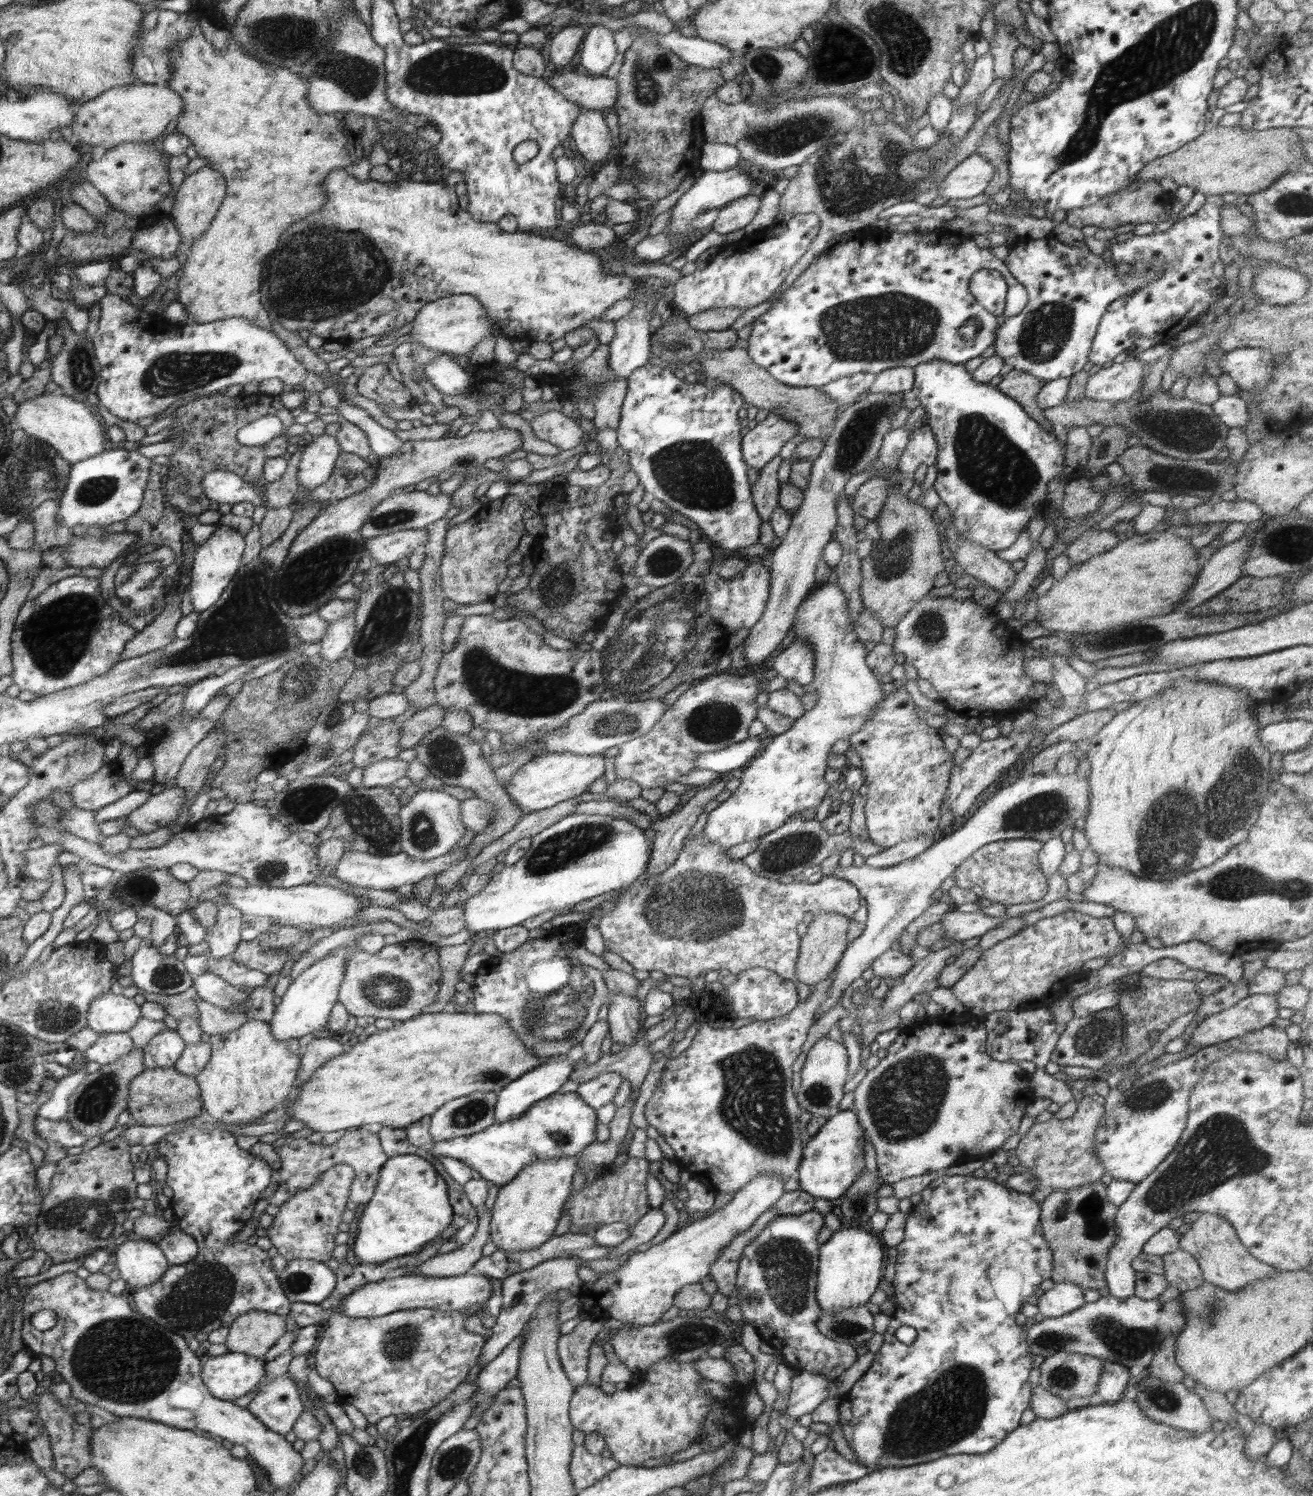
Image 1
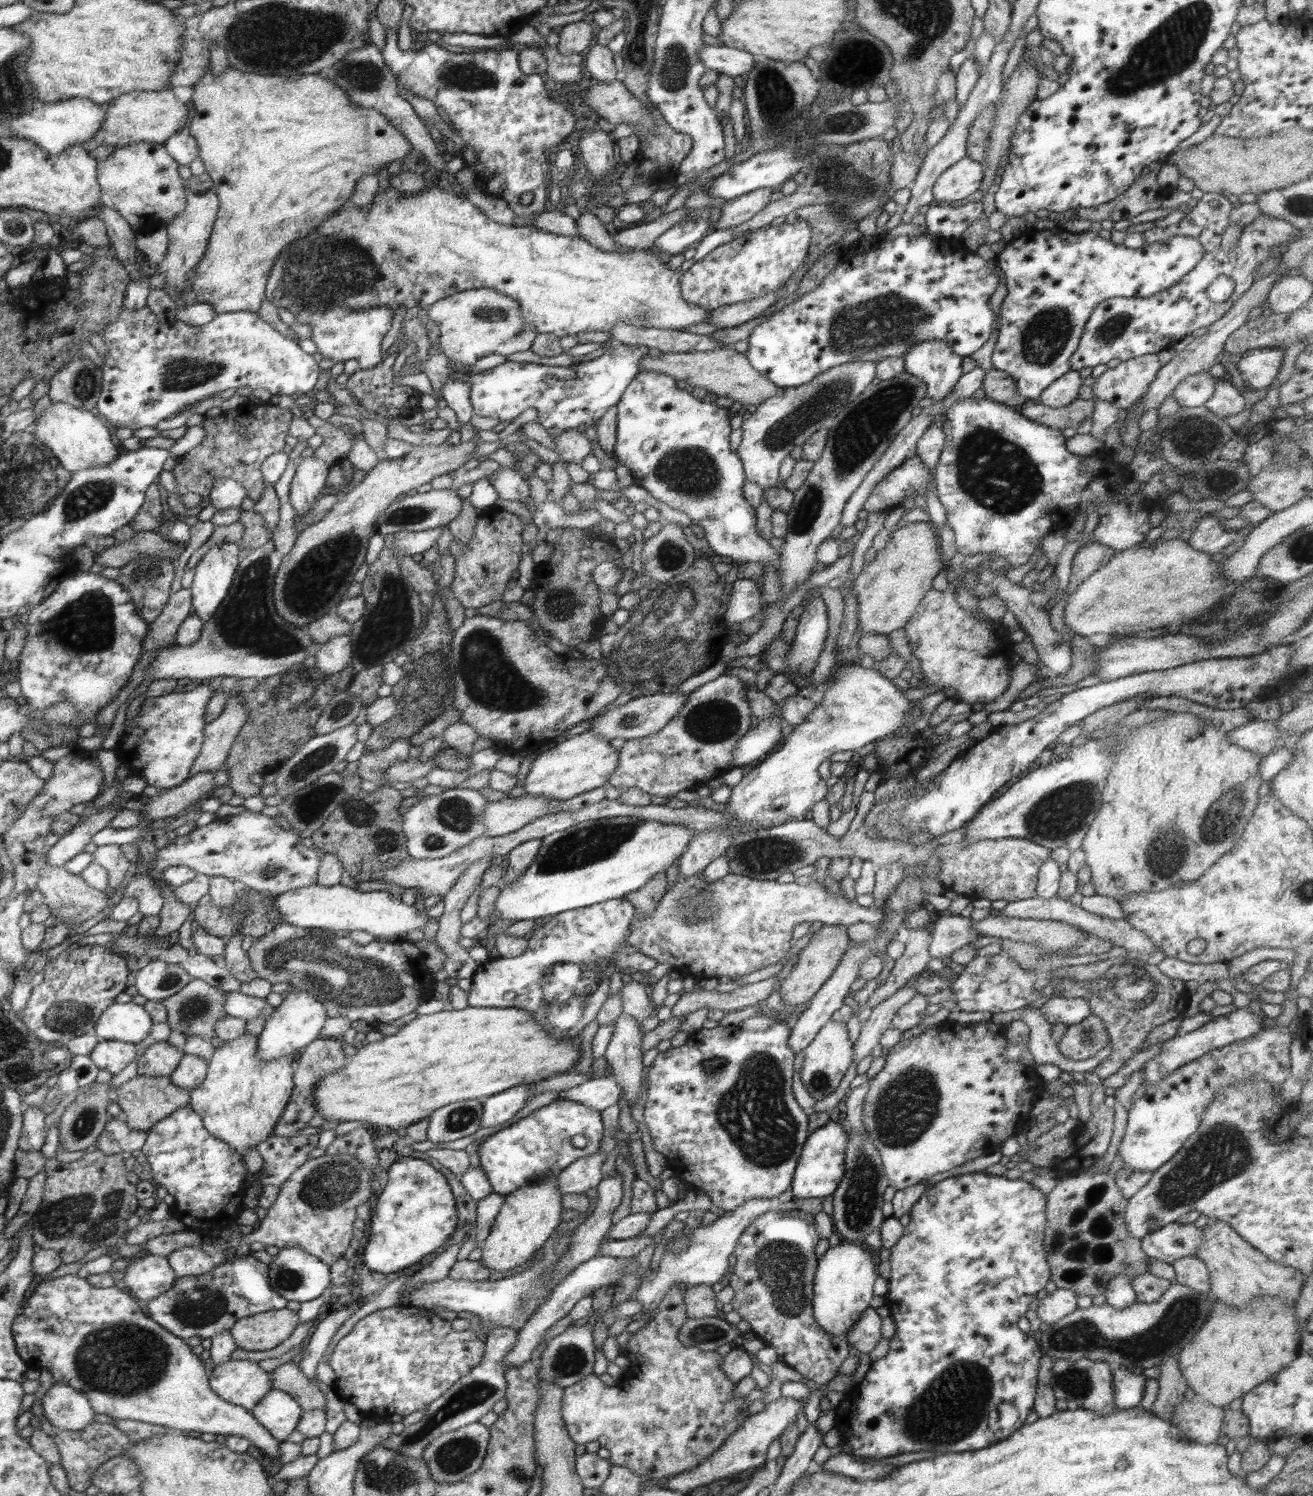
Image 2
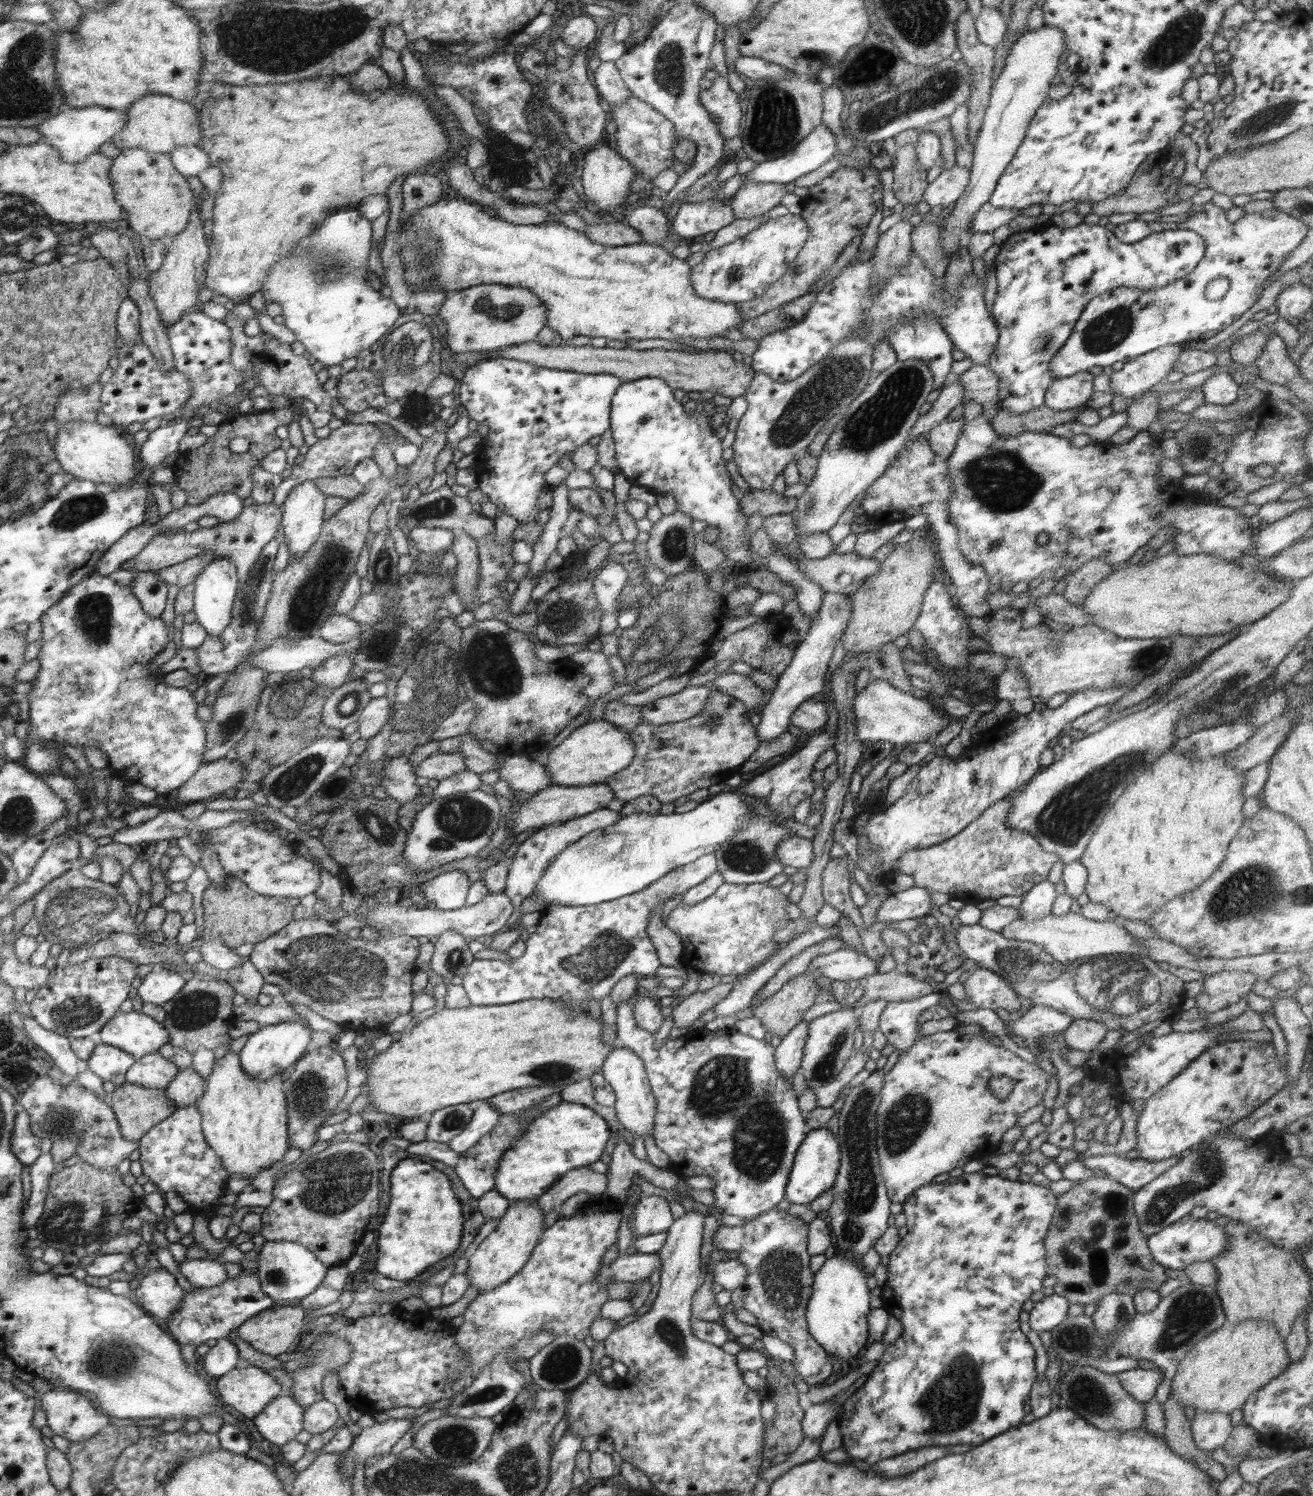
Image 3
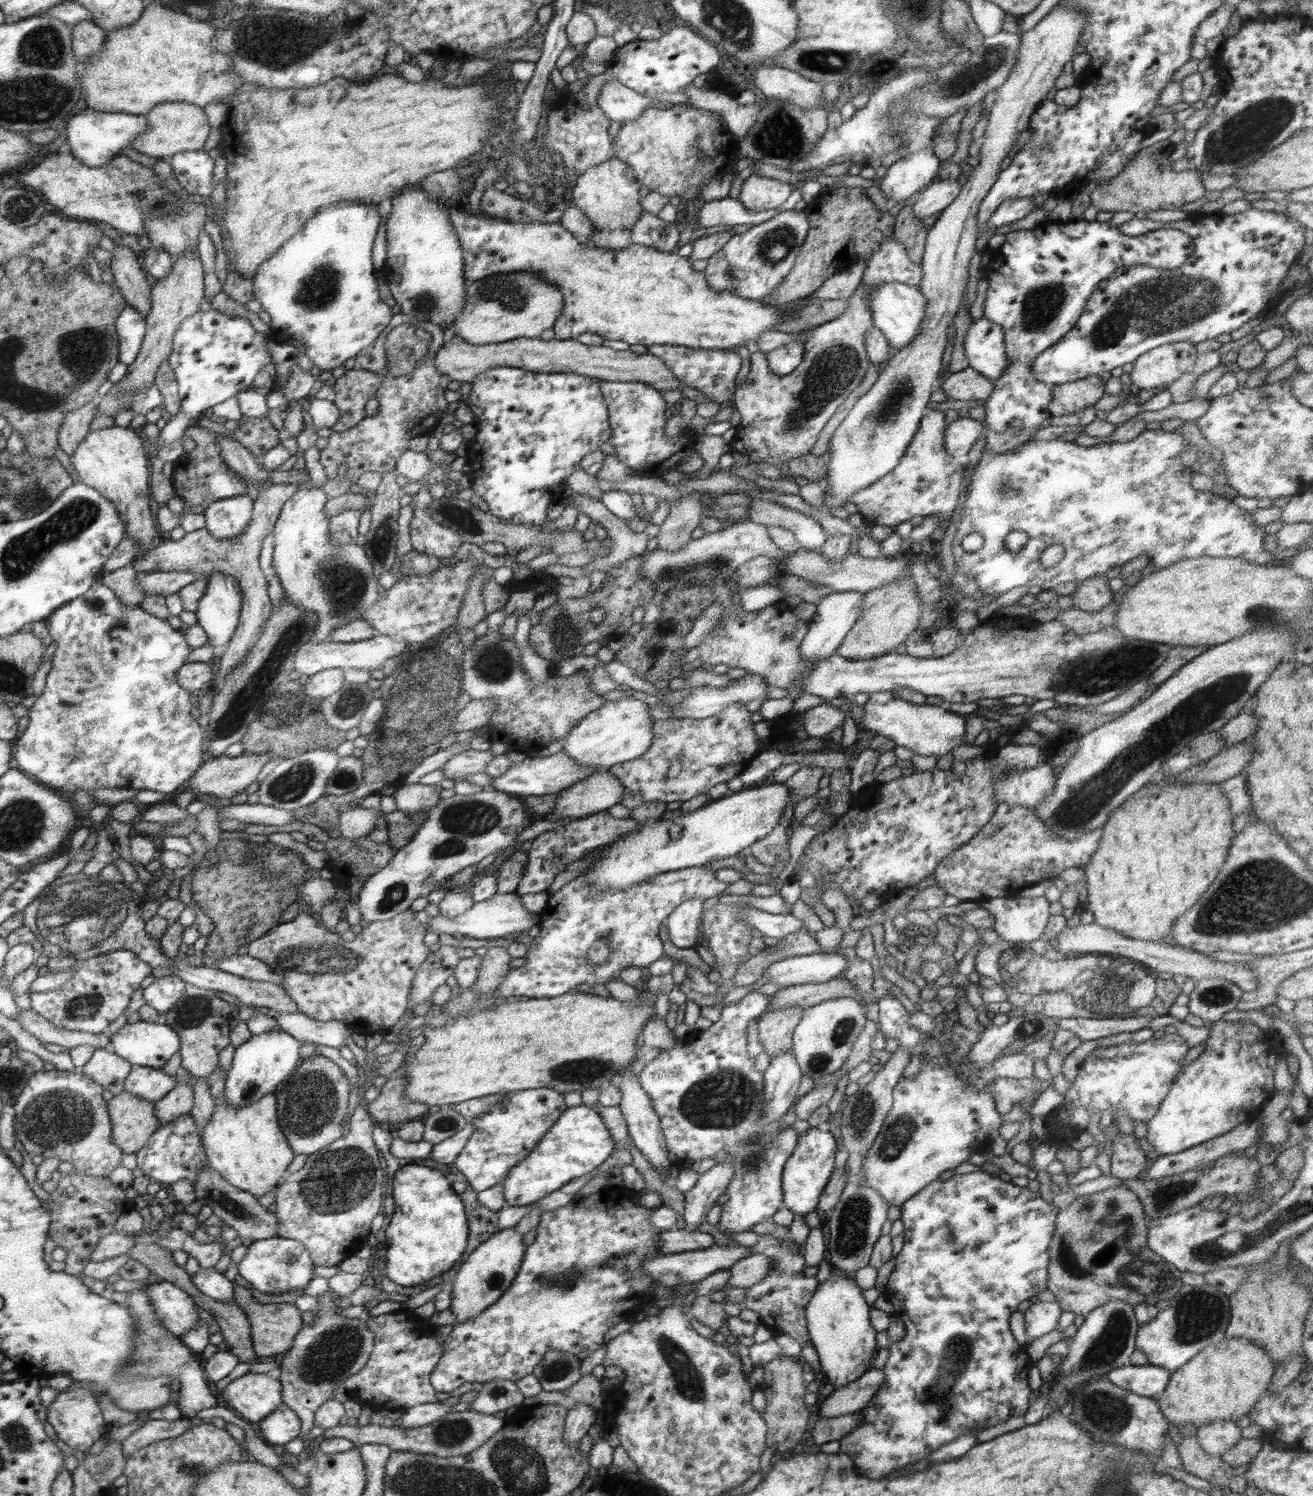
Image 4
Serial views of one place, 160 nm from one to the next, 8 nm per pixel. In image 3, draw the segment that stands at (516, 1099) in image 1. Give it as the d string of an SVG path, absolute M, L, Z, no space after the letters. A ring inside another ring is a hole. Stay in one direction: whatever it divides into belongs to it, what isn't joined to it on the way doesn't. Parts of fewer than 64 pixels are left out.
M486 1101L478 1102L478 1107L473 1112L468 1126L460 1134L451 1138L447 1145L458 1154L466 1152L468 1148L475 1145L477 1140L480 1140L481 1136L494 1128L500 1115Z

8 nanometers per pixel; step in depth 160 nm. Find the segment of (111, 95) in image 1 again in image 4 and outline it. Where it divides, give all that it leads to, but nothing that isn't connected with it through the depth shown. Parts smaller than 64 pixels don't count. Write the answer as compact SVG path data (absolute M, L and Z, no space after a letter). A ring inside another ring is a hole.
M180 101L163 102L154 107L145 118L149 122L149 129L142 133L130 148L154 158L169 158L182 152L200 151L206 138L210 136L206 114L201 106L195 104Z

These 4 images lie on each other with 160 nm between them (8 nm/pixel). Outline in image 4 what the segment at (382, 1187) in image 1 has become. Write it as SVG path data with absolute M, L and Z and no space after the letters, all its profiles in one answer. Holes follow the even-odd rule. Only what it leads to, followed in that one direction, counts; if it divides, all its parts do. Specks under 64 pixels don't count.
M409 1164L395 1173L395 1209L384 1230L387 1238L386 1276L400 1286L416 1286L447 1272L458 1262L469 1237L465 1204L438 1168Z

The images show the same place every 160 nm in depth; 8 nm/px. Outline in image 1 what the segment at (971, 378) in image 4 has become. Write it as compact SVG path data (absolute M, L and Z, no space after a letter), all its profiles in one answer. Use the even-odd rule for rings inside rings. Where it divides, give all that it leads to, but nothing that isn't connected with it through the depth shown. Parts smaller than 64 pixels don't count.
M1013 369L1002 377L997 387L998 390L1019 402L1023 409L1046 430L1053 431L1053 424L1042 415L1042 408L1036 398L1044 383L1046 380L1040 380L1023 370Z

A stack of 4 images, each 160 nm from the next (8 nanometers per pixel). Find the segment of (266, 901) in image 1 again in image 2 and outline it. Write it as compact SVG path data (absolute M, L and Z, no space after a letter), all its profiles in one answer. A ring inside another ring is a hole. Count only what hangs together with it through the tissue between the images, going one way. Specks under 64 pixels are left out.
M338 883L336 886L320 886L313 884L306 888L298 888L271 895L275 907L280 911L282 922L295 924L302 928L317 928L331 931L364 930L373 937L403 939L410 930L423 929L428 922L426 912L420 912L414 905L404 904L386 891L361 892Z

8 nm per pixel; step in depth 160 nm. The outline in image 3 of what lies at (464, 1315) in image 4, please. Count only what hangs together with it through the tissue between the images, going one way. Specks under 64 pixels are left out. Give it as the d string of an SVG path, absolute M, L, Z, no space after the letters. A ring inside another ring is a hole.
M536 1198L513 1202L508 1212L500 1218L496 1230L467 1255L469 1263L465 1274L469 1285L474 1286L478 1294L504 1284L521 1272L540 1242L541 1234L545 1233L545 1215L545 1212L537 1206Z

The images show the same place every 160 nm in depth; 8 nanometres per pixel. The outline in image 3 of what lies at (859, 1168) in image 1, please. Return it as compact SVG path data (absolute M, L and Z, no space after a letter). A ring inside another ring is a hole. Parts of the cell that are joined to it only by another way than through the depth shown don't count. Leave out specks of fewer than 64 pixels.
M827 1128L811 1129L796 1151L789 1172L785 1198L791 1204L815 1204L822 1192L832 1188L838 1176L841 1150L835 1135Z

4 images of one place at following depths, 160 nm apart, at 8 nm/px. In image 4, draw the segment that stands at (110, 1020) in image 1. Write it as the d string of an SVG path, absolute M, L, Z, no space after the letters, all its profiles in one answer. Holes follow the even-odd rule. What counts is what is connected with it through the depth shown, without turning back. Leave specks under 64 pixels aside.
M162 1021L127 1023L109 1037L110 1050L136 1066L163 1068L172 1056L181 1053L180 1035Z

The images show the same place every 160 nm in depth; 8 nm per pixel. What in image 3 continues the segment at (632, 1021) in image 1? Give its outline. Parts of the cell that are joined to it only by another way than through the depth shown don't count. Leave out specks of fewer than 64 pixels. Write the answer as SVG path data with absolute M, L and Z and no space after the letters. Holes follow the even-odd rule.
M616 1046L613 1051L606 1057L602 1065L602 1074L606 1083L610 1085L614 1092L615 1105L618 1122L628 1130L638 1134L643 1139L653 1136L653 1128L655 1128L656 1114L656 1097L652 1095L644 1063L639 1056L636 1056L627 1048Z

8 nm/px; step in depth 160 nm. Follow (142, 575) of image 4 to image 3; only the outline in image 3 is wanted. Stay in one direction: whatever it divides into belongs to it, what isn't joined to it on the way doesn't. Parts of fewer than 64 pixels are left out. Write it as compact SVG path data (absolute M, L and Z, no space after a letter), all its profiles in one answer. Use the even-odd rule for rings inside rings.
M206 551L198 557L190 558L189 561L180 562L174 566L157 570L158 578L169 586L183 587L193 583L208 564L214 559L212 551Z

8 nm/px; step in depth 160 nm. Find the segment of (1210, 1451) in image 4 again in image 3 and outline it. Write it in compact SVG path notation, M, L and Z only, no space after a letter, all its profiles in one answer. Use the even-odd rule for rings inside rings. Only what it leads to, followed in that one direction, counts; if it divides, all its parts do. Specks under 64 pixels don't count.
M1202 1412L1191 1420L1191 1432L1196 1446L1204 1451L1223 1447L1232 1433L1231 1416L1223 1413Z

